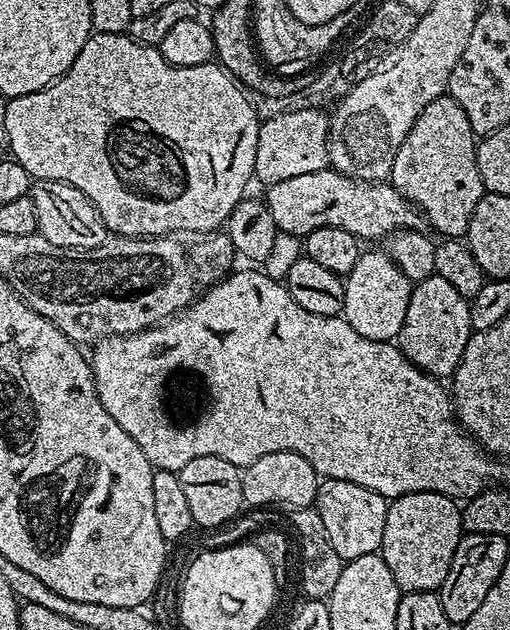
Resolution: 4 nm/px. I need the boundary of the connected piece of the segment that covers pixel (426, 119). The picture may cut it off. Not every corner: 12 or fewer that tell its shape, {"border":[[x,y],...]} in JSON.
{"border":[[452,96],[411,126],[389,180],[445,238],[486,190]]}

